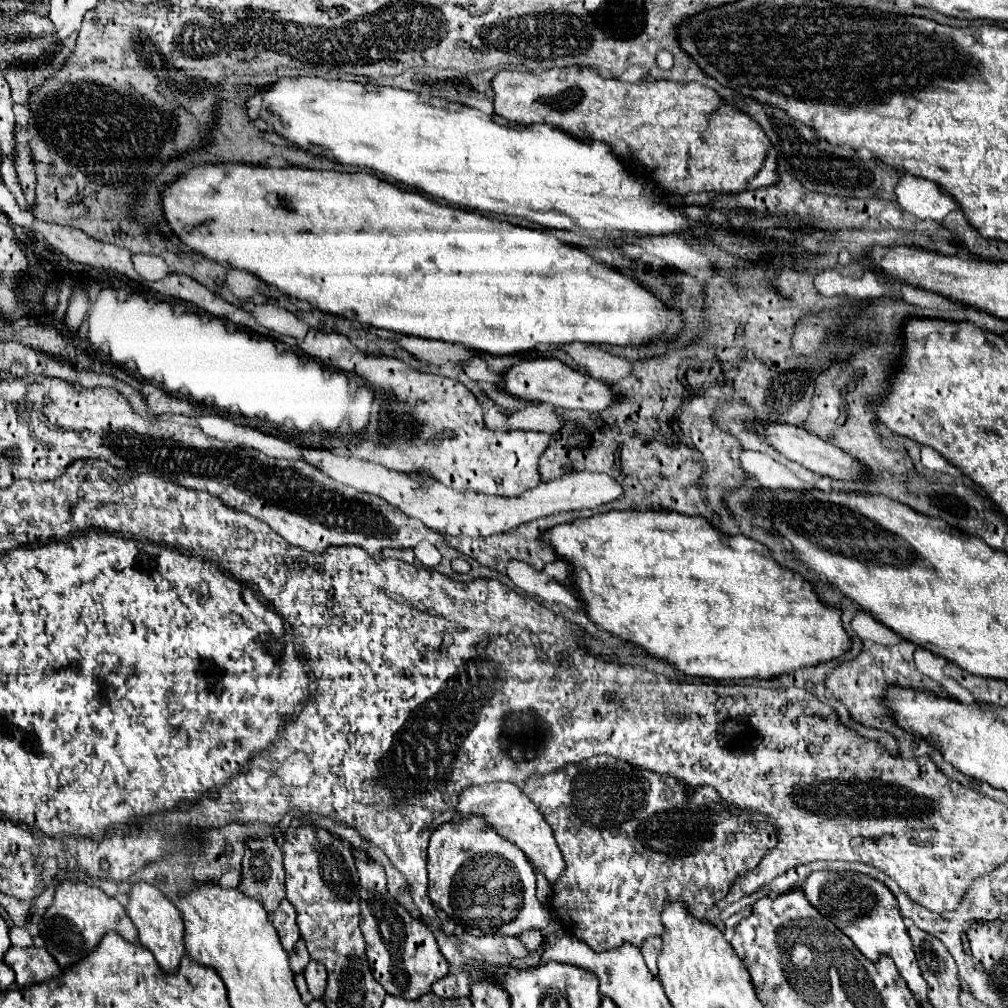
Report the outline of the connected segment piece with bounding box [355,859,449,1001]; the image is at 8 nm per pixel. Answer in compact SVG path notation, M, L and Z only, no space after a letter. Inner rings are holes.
M355 859L359 873L359 897L361 897L361 931L365 937L365 953L373 971L373 977L383 985L389 995L399 995L407 1001L415 1001L431 991L431 985L449 975L449 963L439 951L439 945L429 927L401 907L387 891L387 877L379 863L371 859Z

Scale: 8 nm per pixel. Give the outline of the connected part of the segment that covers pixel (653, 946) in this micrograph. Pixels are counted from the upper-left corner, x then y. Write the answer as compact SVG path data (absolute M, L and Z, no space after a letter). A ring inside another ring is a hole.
M647 937L641 945L641 953L645 957L647 967L651 969L653 975L657 975L657 957L661 951L661 937Z

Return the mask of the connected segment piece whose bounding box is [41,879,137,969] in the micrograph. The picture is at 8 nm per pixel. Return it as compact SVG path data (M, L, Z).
M63 879L55 889L55 899L43 915L43 933L47 951L57 959L61 969L77 963L81 955L87 955L101 937L109 931L119 933L127 941L137 941L137 929L131 919L125 915L121 903L113 897L107 897L99 887L87 885L83 881Z

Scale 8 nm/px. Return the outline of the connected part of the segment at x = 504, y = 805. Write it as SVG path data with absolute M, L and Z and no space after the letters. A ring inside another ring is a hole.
M489 783L489 785L469 787L461 793L457 811L461 817L469 817L469 815L485 817L485 821L489 825L493 825L499 835L517 843L517 847L521 847L521 851L525 851L525 855L533 863L533 867L543 871L551 885L565 869L563 855L553 839L551 827L547 825L547 821L543 819L543 815L535 807L535 803L529 797L525 797L517 785L513 785L513 783Z

